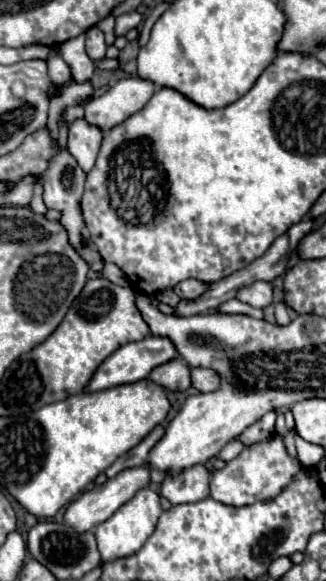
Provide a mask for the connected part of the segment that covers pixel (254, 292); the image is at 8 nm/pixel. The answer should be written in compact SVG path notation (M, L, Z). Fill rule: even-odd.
M252 282L252 286L238 290L236 298L254 308L266 308L272 304L272 284L270 282Z

